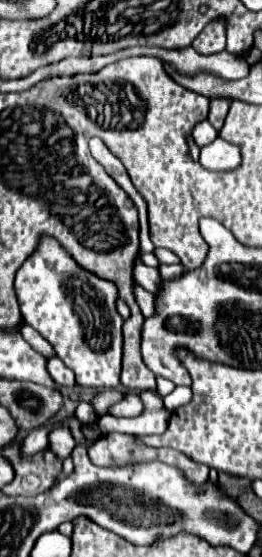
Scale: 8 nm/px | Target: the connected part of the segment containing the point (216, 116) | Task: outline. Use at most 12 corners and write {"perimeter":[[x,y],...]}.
{"perimeter":[[226,98],[210,99],[207,120],[221,130],[229,110]]}

